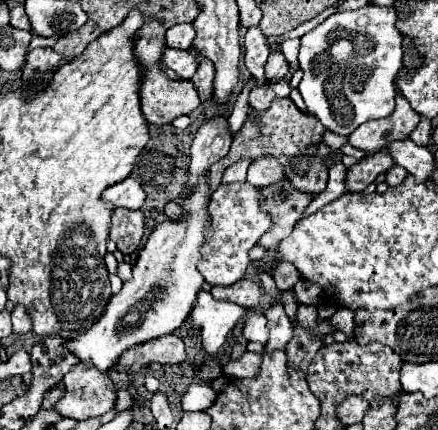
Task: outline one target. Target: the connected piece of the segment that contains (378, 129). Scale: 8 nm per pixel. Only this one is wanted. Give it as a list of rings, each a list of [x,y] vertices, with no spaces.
[[[398,93],[394,113],[386,119],[364,123],[348,137],[348,143],[356,149],[362,149],[366,155],[374,155],[382,151],[386,145],[390,145],[392,141],[406,139],[416,129],[418,121],[420,115],[414,113],[410,103],[404,101]]]

